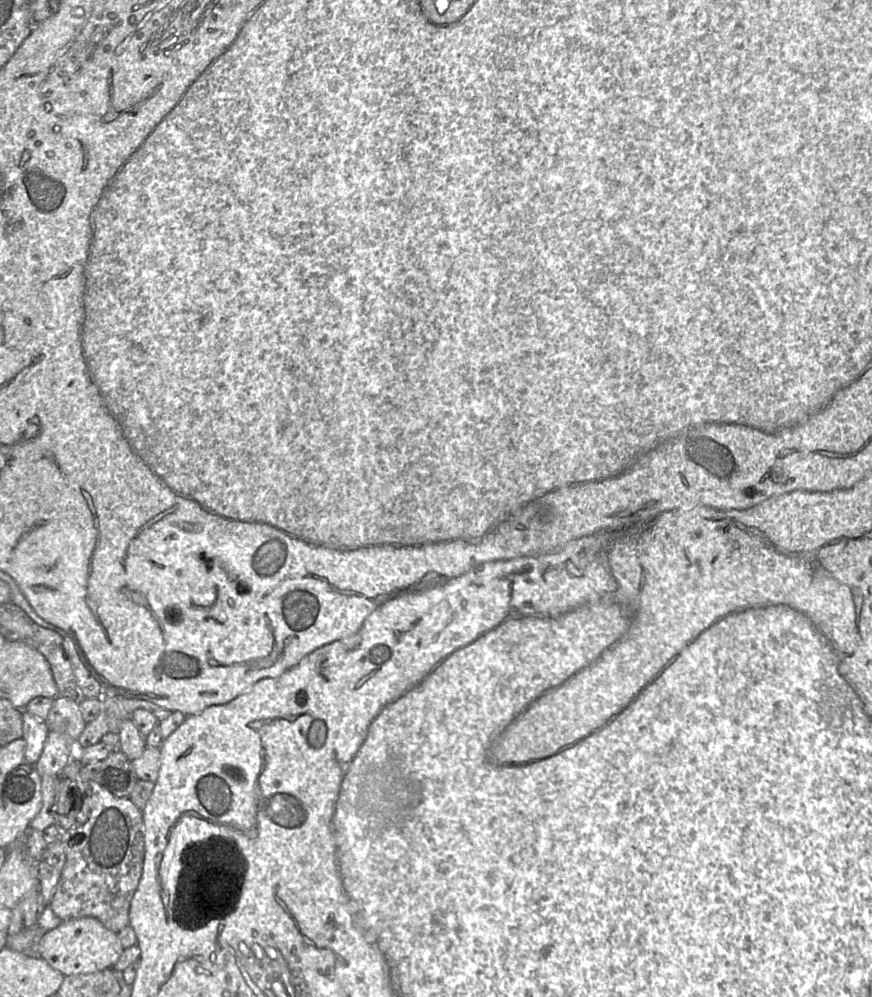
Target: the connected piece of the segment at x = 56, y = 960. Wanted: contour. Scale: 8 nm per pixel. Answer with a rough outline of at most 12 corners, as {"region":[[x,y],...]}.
{"region":[[93,917],[62,921],[40,941],[65,976],[111,969],[124,950]]}

